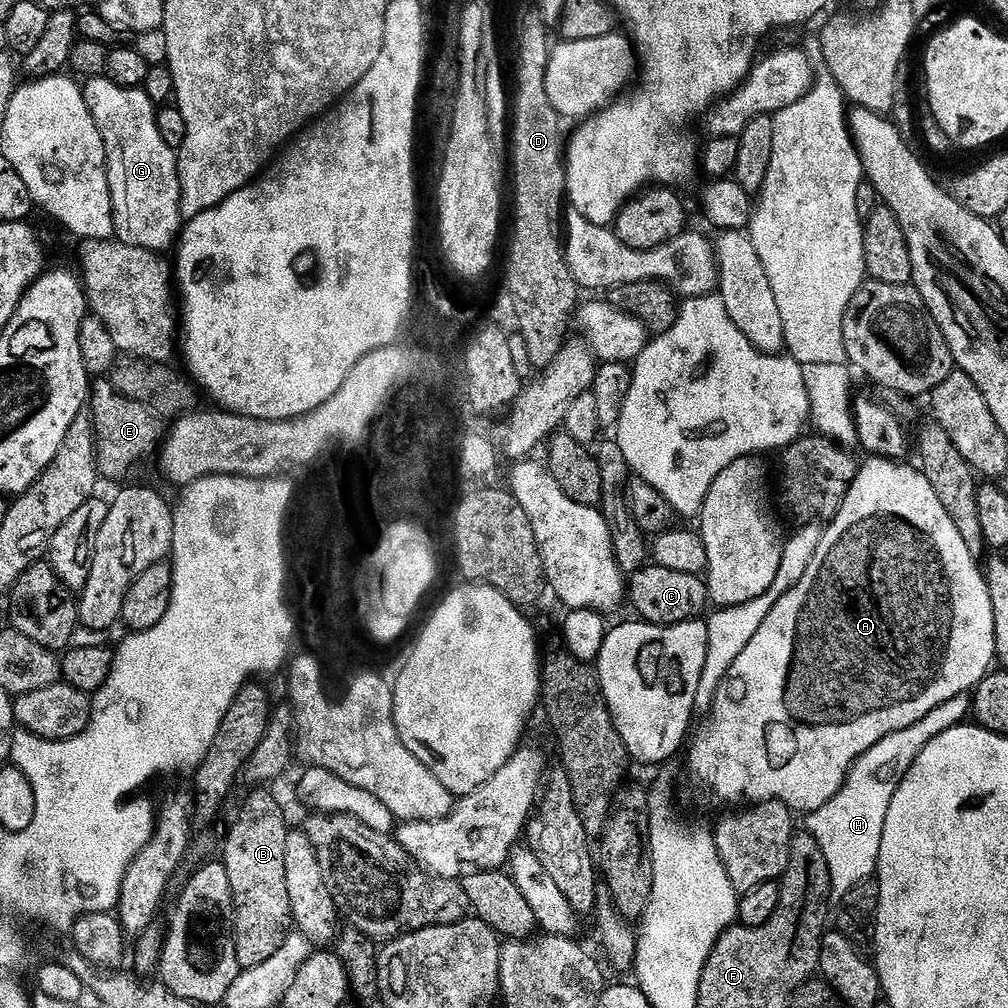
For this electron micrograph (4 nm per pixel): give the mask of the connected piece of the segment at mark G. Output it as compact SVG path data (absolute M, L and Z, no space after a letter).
M107 75L97 76L89 79L83 85L84 101L88 103L90 114L94 118L94 122L98 126L98 130L102 134L102 142L106 150L106 162L108 163L108 181L110 182L110 194L112 195L112 213L114 214L114 222L116 223L115 239L120 240L123 244L130 246L138 246L139 248L147 248L157 254L163 253L163 248L168 243L173 243L174 237L177 237L182 230L182 217L180 214L180 184L179 184L179 166L177 164L177 149L171 148L166 142L166 138L162 138L162 134L158 128L156 121L157 105L152 105L152 100L143 92L143 87L124 88L121 84L116 84L113 80L108 79Z

